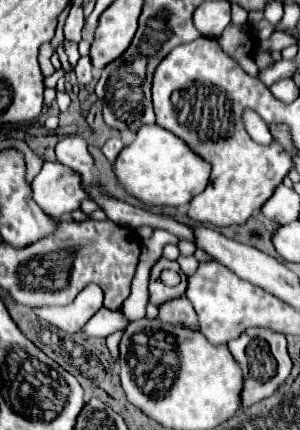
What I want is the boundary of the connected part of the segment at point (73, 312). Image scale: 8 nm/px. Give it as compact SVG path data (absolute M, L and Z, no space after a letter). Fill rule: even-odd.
M89 284L77 295L77 299L71 305L65 307L41 307L35 309L39 319L45 319L47 323L53 323L55 327L77 333L89 317L93 317L103 307L103 291L96 284Z

